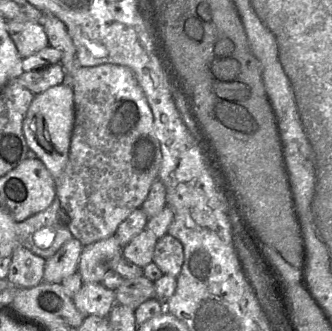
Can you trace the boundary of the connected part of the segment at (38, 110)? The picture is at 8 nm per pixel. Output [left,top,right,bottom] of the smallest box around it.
[22,80,74,182]

